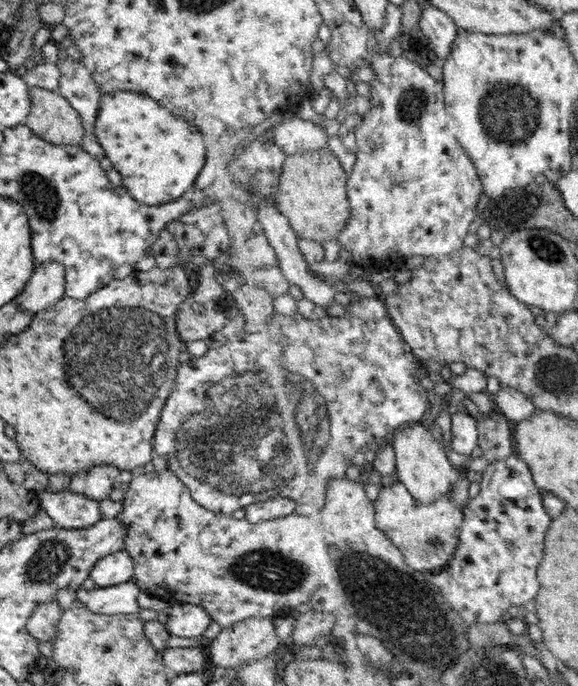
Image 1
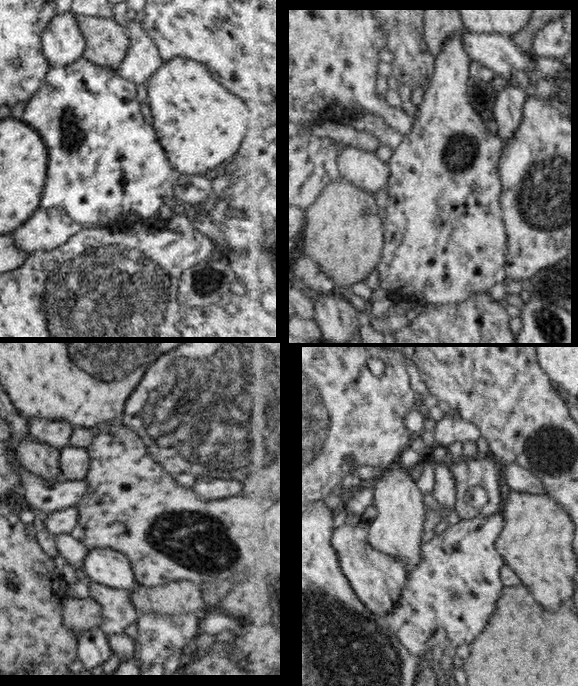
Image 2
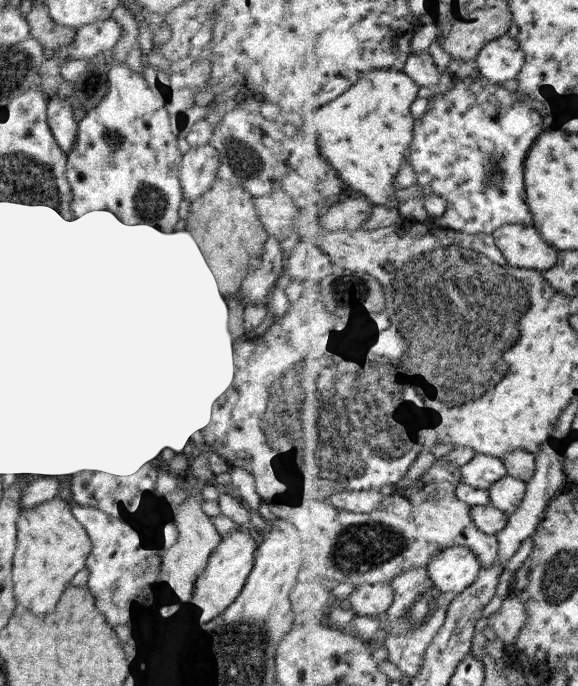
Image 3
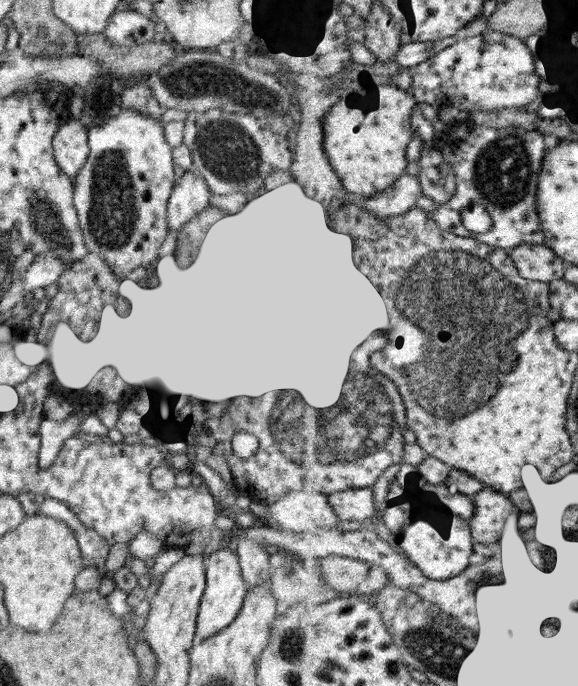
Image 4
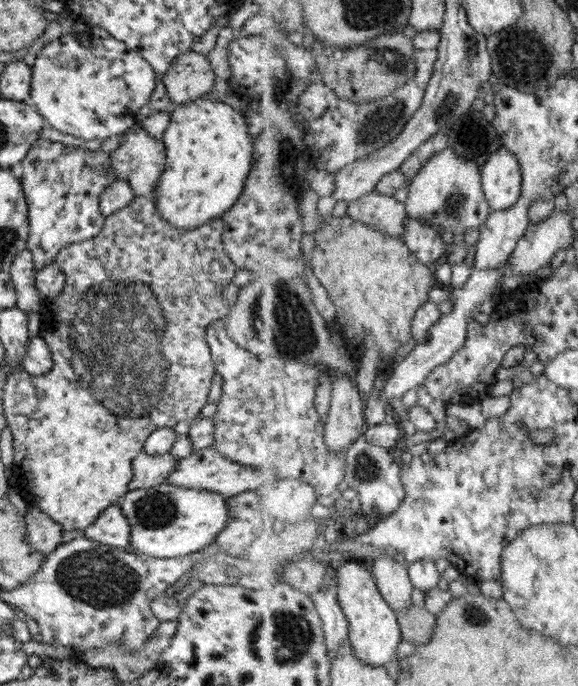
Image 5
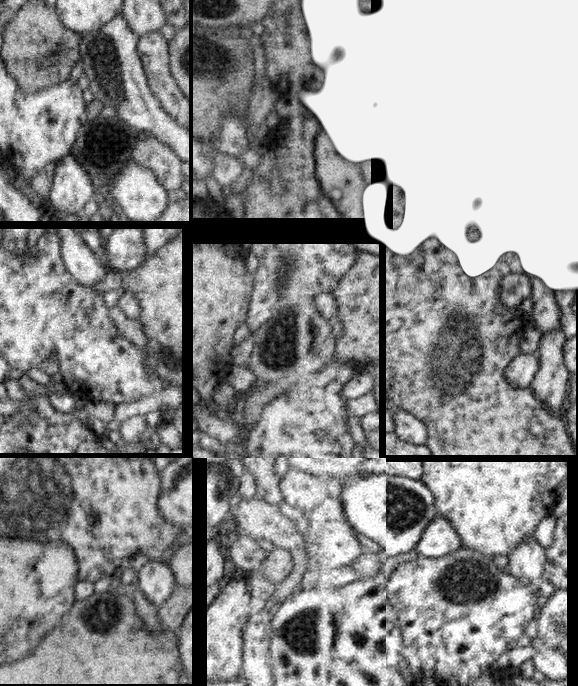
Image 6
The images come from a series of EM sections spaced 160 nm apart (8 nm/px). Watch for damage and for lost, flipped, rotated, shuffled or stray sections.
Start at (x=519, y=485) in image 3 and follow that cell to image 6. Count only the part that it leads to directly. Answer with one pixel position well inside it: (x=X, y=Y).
(x=440, y=538)

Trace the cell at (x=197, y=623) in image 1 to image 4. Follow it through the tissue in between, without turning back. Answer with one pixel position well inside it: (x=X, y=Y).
(x=439, y=544)

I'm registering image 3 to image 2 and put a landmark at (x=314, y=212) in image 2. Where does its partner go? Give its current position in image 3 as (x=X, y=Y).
(x=255, y=203)

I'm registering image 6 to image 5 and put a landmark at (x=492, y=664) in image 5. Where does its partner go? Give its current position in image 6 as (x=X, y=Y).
(x=84, y=661)

